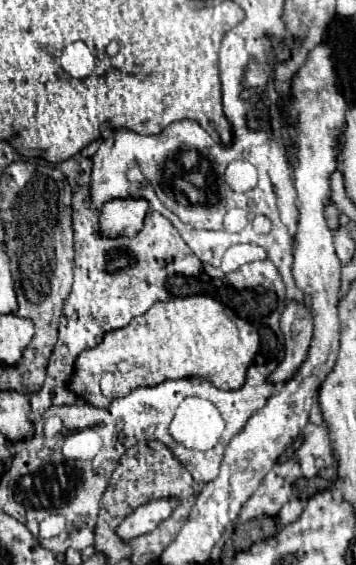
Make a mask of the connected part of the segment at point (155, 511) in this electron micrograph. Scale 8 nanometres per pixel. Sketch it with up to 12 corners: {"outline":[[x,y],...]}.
{"outline":[[153,500],[129,514],[117,534],[147,534],[169,518],[175,500]]}

